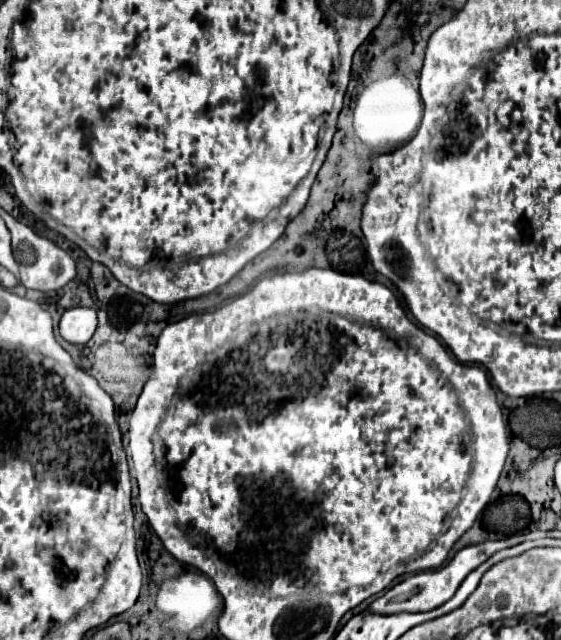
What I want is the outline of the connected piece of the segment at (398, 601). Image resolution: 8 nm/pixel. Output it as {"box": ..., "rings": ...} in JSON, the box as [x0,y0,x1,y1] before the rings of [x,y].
{"box":[367,531,537,615],"rings":[[[529,531],[529,533],[517,533],[517,535],[511,535],[503,541],[485,541],[485,543],[479,543],[479,545],[469,545],[465,549],[461,549],[447,565],[439,567],[439,569],[429,569],[429,571],[421,571],[417,575],[411,575],[407,579],[403,579],[401,583],[393,585],[391,589],[385,591],[385,595],[377,597],[369,607],[367,611],[369,613],[375,613],[375,615],[397,615],[397,613],[421,613],[421,611],[433,611],[437,609],[439,605],[443,605],[445,601],[449,601],[457,587],[461,585],[461,581],[475,569],[479,567],[483,561],[487,561],[495,551],[499,549],[505,549],[505,547],[513,547],[521,541],[529,541],[529,539],[537,539],[537,531]]]}

